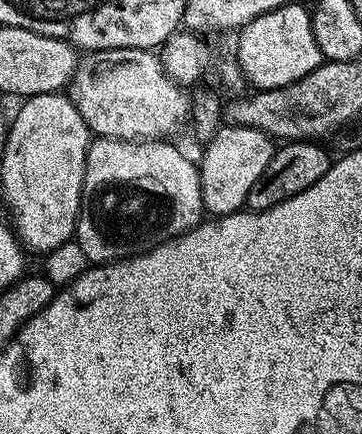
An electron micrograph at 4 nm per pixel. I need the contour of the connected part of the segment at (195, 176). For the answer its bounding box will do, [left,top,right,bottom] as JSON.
[75,137,203,264]

